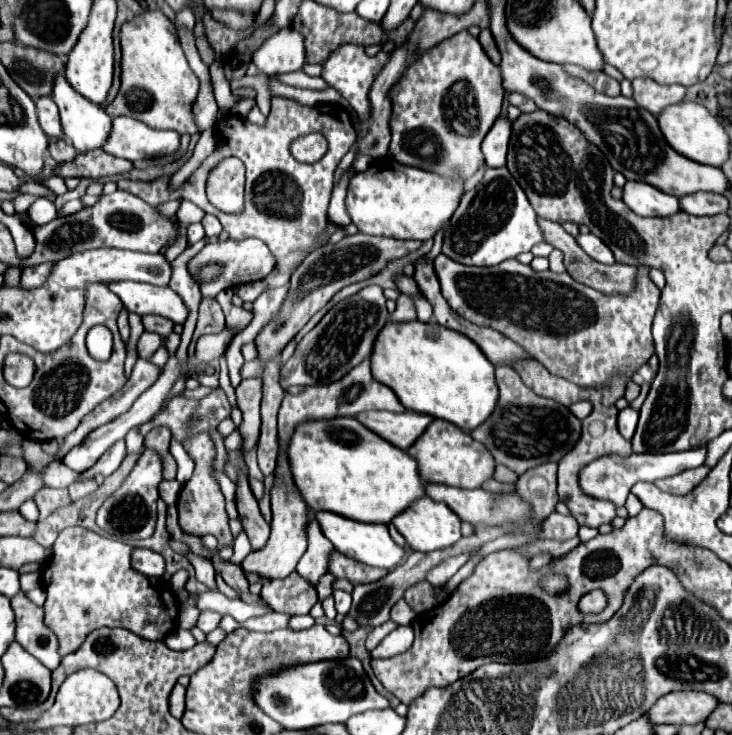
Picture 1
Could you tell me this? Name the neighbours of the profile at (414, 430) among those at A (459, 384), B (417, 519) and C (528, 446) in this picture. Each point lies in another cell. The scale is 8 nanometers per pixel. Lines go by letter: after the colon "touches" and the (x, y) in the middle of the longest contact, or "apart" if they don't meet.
A: touches (419, 412)
B: apart
C: apart

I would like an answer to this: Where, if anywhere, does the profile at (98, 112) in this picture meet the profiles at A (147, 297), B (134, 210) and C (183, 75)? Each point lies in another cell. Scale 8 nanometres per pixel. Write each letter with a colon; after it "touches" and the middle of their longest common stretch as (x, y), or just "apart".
A: apart
B: apart
C: touches (107, 113)

